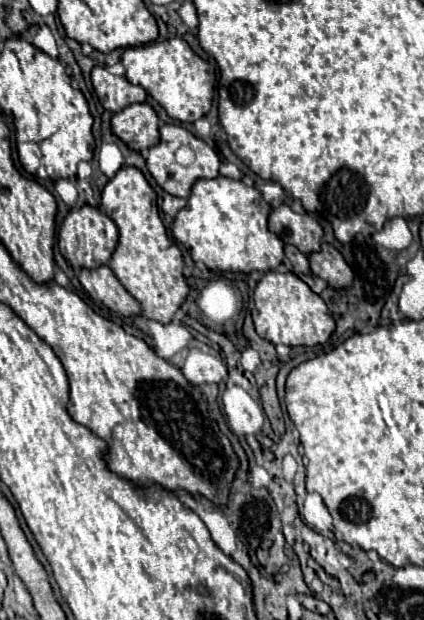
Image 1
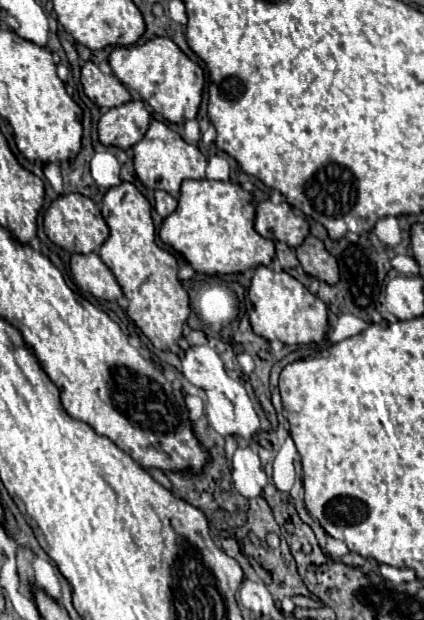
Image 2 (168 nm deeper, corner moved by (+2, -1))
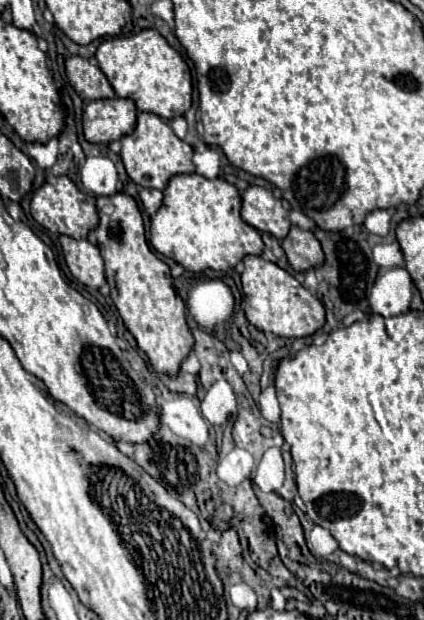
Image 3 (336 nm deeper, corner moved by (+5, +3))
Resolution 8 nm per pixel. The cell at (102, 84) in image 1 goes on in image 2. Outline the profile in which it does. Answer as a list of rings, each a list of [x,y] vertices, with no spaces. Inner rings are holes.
[[[86,62],[82,66],[80,82],[84,94],[100,108],[114,108],[132,100],[128,88],[116,76],[100,72],[100,68],[94,62]]]

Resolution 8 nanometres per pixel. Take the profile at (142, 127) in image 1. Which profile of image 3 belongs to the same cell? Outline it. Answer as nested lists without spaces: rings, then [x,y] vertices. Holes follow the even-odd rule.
[[[129,98],[93,100],[83,112],[83,134],[87,142],[113,142],[133,132],[137,106]]]

